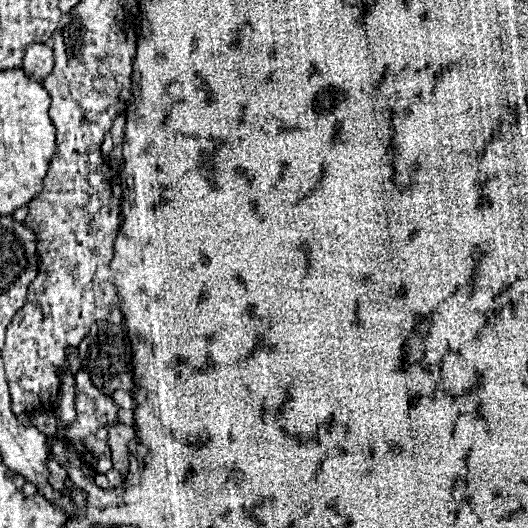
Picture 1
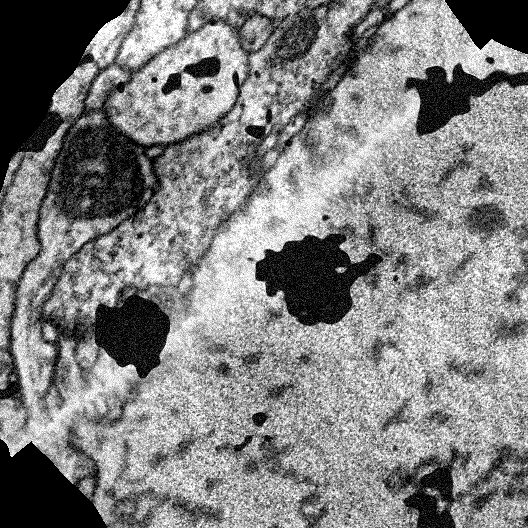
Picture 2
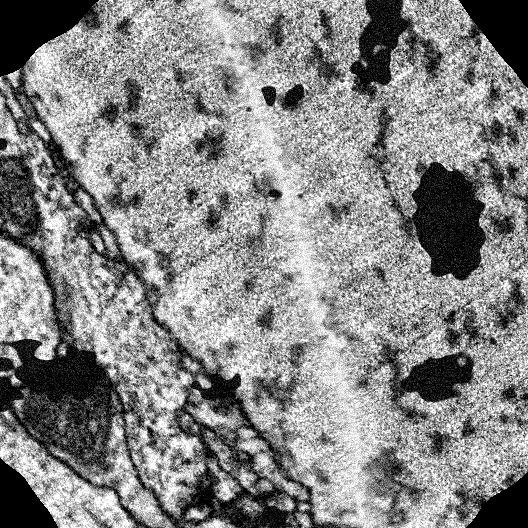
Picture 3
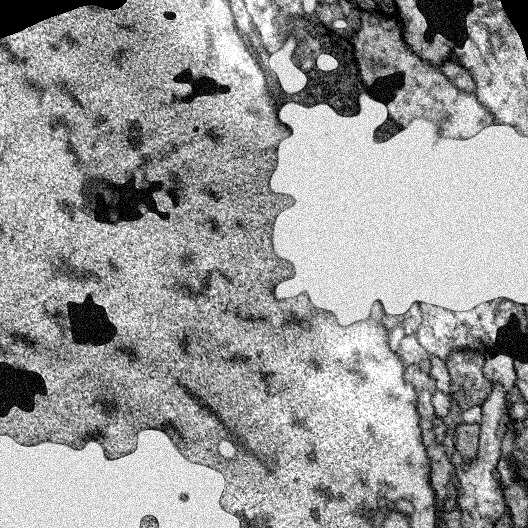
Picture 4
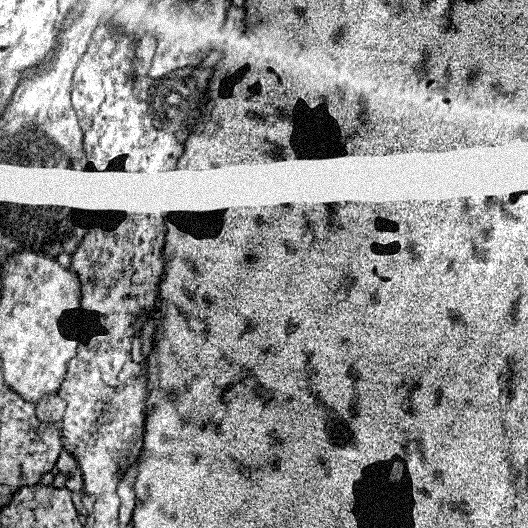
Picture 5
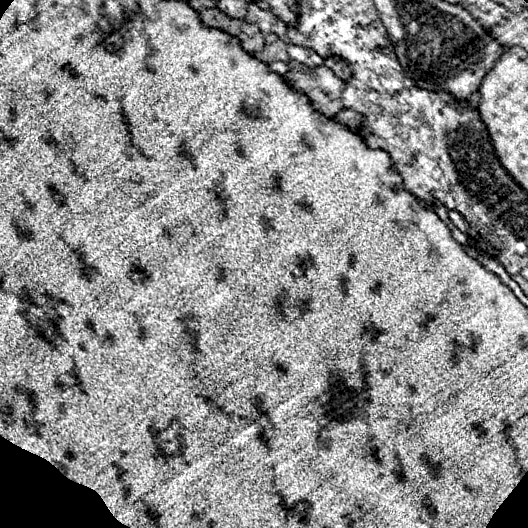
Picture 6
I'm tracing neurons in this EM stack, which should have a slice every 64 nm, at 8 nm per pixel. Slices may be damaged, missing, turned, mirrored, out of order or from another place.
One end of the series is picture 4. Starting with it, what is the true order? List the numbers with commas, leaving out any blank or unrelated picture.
4, 6, 3, 2, 1, 5

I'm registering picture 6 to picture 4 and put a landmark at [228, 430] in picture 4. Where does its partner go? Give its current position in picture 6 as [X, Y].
[150, 203]

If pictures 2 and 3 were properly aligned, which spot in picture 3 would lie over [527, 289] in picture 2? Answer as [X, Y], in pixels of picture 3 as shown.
[327, 41]

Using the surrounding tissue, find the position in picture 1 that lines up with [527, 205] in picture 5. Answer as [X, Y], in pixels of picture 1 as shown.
[464, 364]

